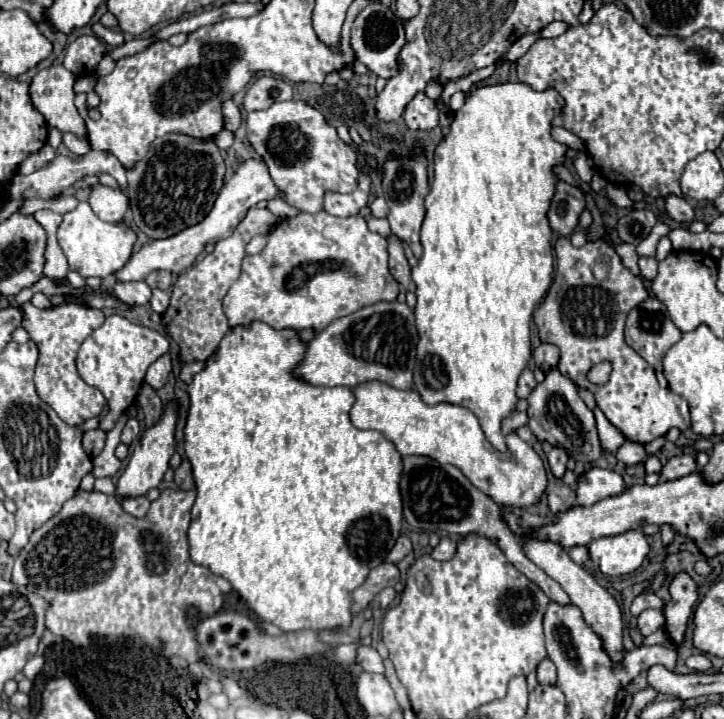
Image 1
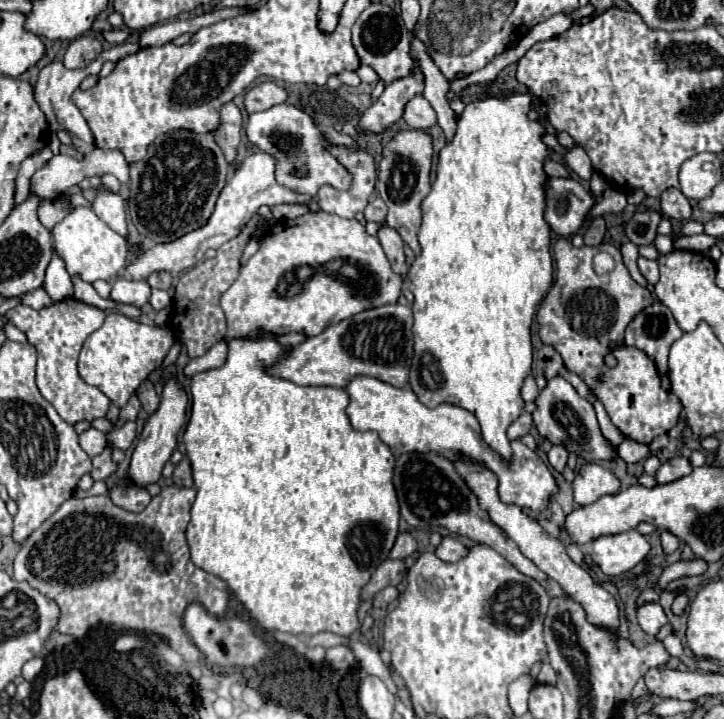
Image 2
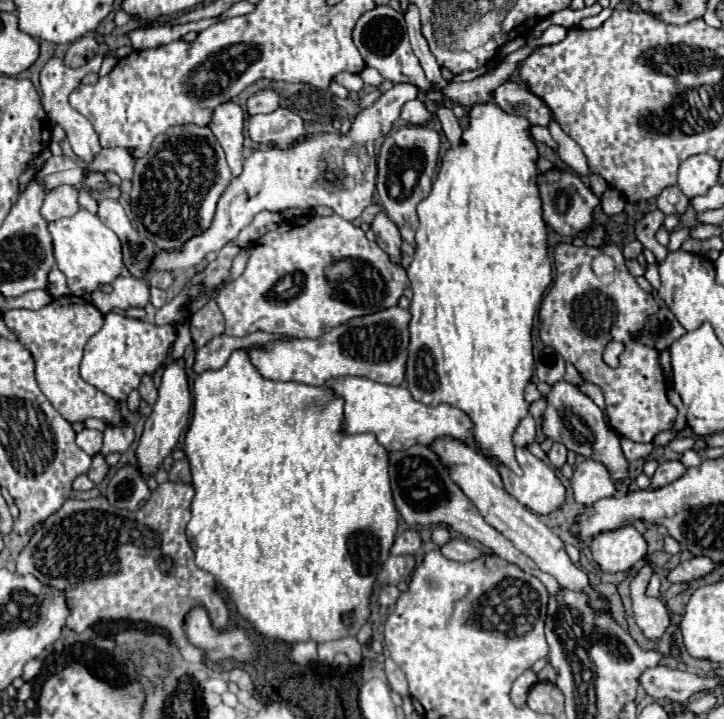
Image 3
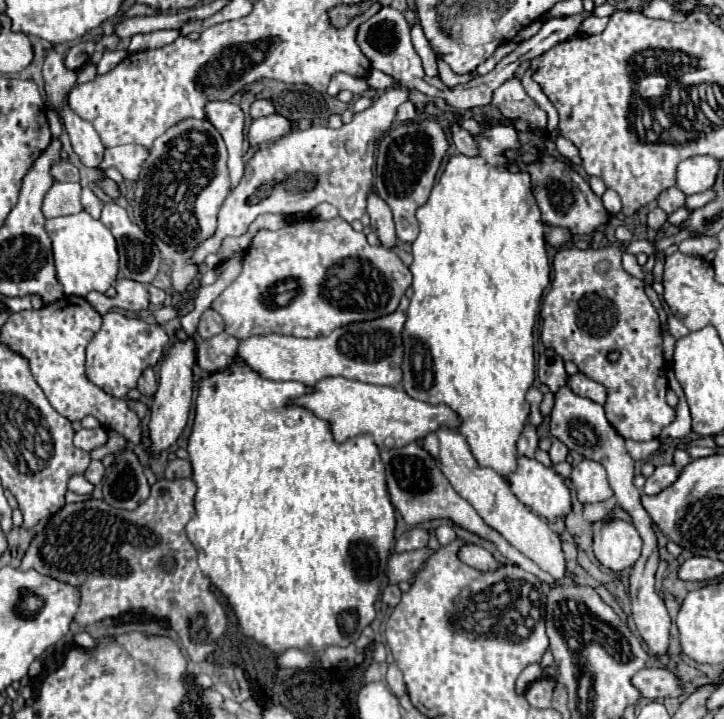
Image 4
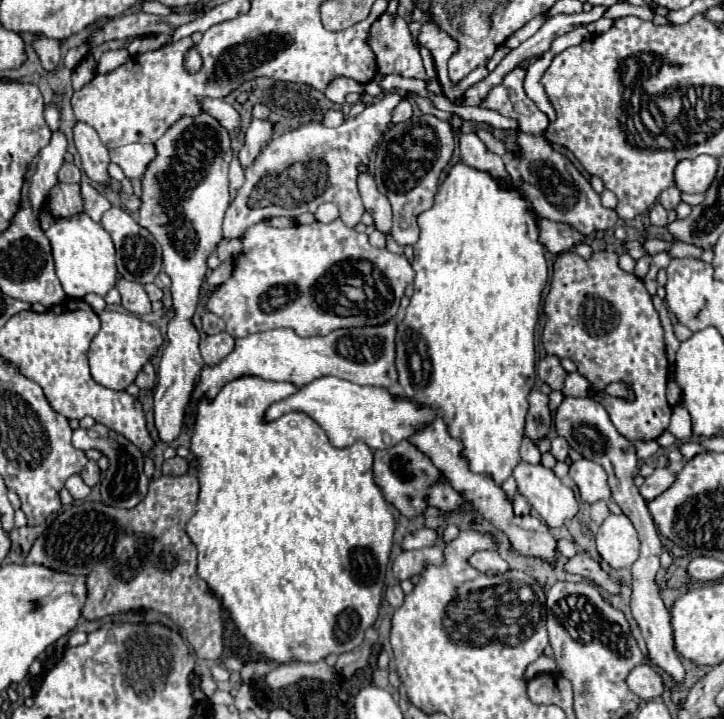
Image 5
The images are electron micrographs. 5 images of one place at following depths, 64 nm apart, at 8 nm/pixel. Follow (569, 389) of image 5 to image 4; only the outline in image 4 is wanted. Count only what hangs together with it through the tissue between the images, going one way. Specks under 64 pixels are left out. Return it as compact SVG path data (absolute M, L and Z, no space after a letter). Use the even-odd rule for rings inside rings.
M574 374L574 376L570 376L568 378L568 388L572 390L572 392L576 392L578 396L584 396L584 398L590 398L590 400L594 400L594 402L600 402L600 404L604 404L606 402L606 388L604 386L600 386L598 382L594 382L594 380L590 380L590 378L586 378L584 374Z

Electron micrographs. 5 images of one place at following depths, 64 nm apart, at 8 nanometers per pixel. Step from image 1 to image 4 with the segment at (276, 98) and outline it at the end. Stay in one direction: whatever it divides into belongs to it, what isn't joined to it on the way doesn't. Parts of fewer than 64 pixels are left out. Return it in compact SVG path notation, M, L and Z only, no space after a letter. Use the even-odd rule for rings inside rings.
M256 100L250 108L250 114L252 118L260 118L260 116L270 116L274 114L274 106L270 100Z

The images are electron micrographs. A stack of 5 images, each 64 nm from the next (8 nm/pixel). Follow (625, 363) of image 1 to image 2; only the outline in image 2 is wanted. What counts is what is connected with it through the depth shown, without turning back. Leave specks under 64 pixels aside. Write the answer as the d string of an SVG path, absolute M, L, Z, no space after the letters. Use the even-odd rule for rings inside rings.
M558 238L554 244L556 260L556 280L550 292L544 296L538 308L540 340L554 346L564 366L576 372L588 388L602 400L612 424L630 440L650 444L656 436L666 434L676 426L678 414L682 410L680 400L662 388L656 364L638 348L624 346L624 330L632 322L636 312L642 312L648 304L654 304L650 290L636 284L622 262L622 254L616 246L582 246L574 248L566 238ZM598 252L608 252L616 260L614 272L610 272L610 282L602 282L592 270L592 258ZM608 342L618 342L620 348L614 350L618 360L616 368L608 368L602 358L608 352Z

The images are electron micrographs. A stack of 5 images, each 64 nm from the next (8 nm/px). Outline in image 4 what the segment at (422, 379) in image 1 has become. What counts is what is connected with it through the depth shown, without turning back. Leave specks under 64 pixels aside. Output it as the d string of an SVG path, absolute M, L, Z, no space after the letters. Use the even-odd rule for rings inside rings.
M488 120L484 122L484 134L482 136L474 136L480 148L480 154L474 158L468 156L452 156L446 164L446 170L440 178L440 182L434 186L428 202L418 208L416 218L420 224L420 234L416 238L416 242L412 244L412 254L414 254L414 262L410 266L414 282L414 296L410 298L410 306L406 310L406 322L402 328L402 388L408 396L412 396L414 400L422 400L428 404L446 404L452 412L458 414L460 424L456 426L456 432L462 434L470 446L470 452L474 454L478 466L482 468L492 468L496 470L500 476L508 476L516 470L516 442L522 434L522 428L526 424L526 418L530 414L530 404L526 402L526 392L532 386L536 374L534 374L534 348L533 348L533 328L534 322L540 312L540 296L544 292L544 288L550 284L550 264L548 264L548 256L546 256L546 242L544 242L544 222L540 218L540 210L536 206L536 200L532 196L532 188L530 188L530 176L524 172L518 174L510 174L508 166L510 162L504 156L504 150L520 150L518 144L518 136L516 130L510 122L502 124L502 122L494 122Z

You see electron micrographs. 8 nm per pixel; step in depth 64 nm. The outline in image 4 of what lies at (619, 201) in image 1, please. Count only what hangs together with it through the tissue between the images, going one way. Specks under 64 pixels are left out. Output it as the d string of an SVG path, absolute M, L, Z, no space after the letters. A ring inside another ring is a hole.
M606 190L604 196L602 196L602 202L604 202L604 208L610 212L610 214L618 214L622 204L620 204L620 196L614 192L614 190Z

